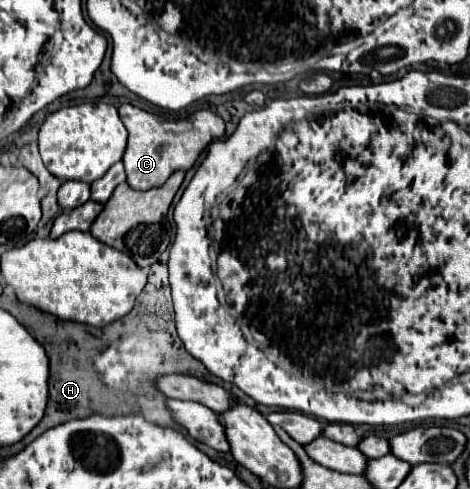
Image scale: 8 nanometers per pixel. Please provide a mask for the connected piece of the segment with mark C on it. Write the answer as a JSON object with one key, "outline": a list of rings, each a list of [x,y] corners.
{"outline":[[[122,104],[118,108],[120,118],[128,130],[128,146],[124,152],[124,168],[126,168],[126,176],[128,176],[128,184],[134,190],[148,190],[148,188],[158,188],[164,184],[164,180],[168,180],[168,176],[176,170],[188,170],[194,166],[196,158],[200,156],[200,152],[212,142],[224,136],[224,120],[210,112],[210,110],[198,110],[194,112],[188,120],[184,120],[182,124],[176,124],[178,130],[174,130],[174,134],[168,138],[164,124],[160,122],[158,116],[140,110],[132,104]]]}

